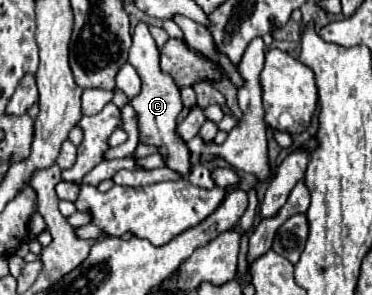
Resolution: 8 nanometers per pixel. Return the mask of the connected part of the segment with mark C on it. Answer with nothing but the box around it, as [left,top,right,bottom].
[129,23,191,177]

